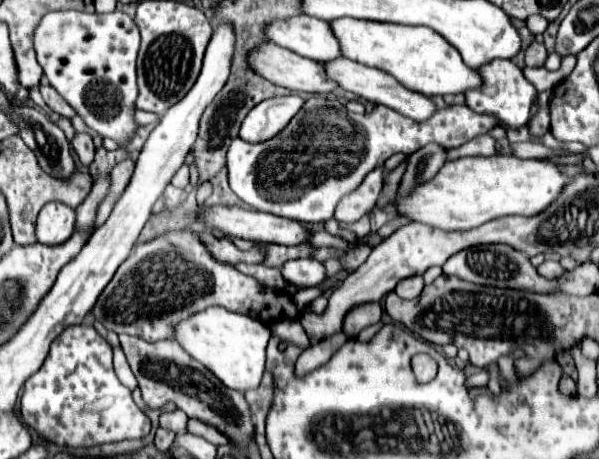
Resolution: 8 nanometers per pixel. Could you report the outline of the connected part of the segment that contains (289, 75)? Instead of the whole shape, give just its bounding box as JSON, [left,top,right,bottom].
[251,43,337,95]

